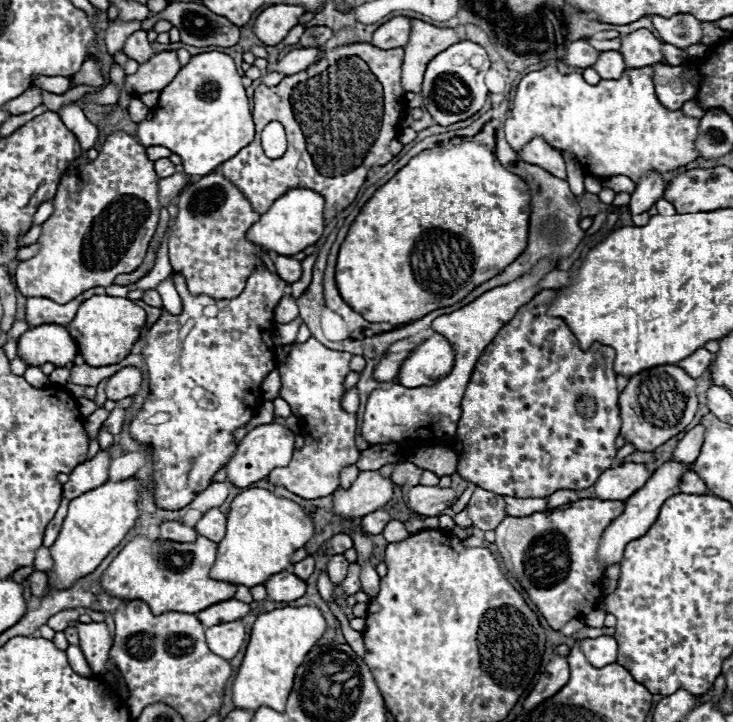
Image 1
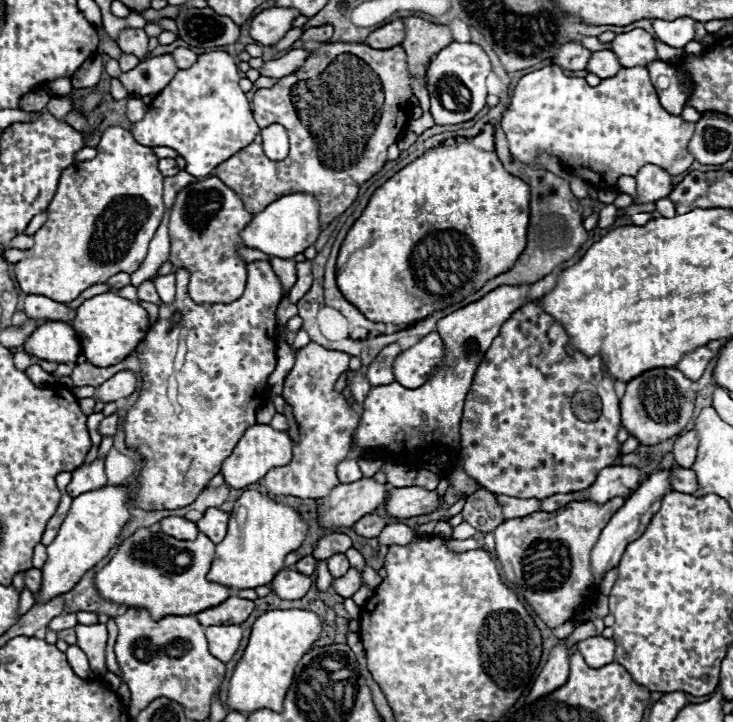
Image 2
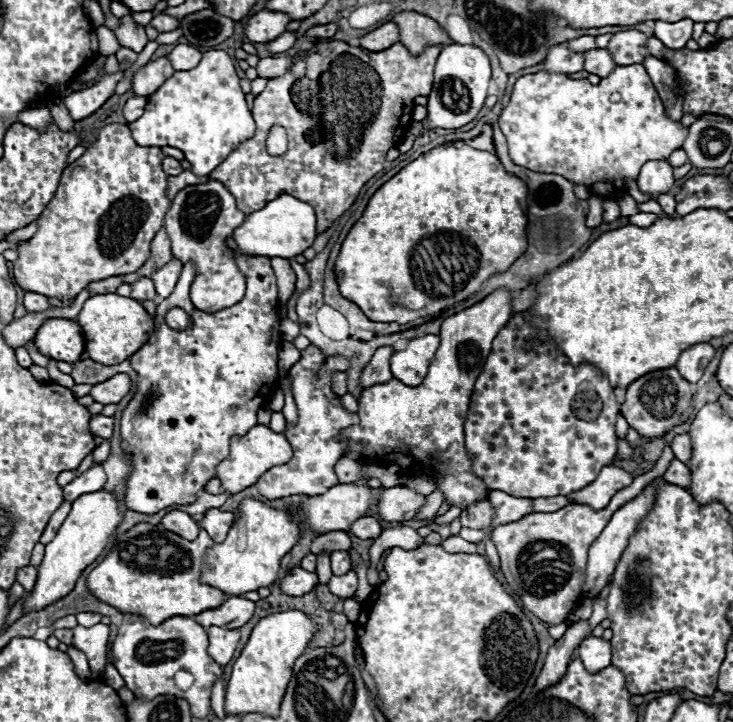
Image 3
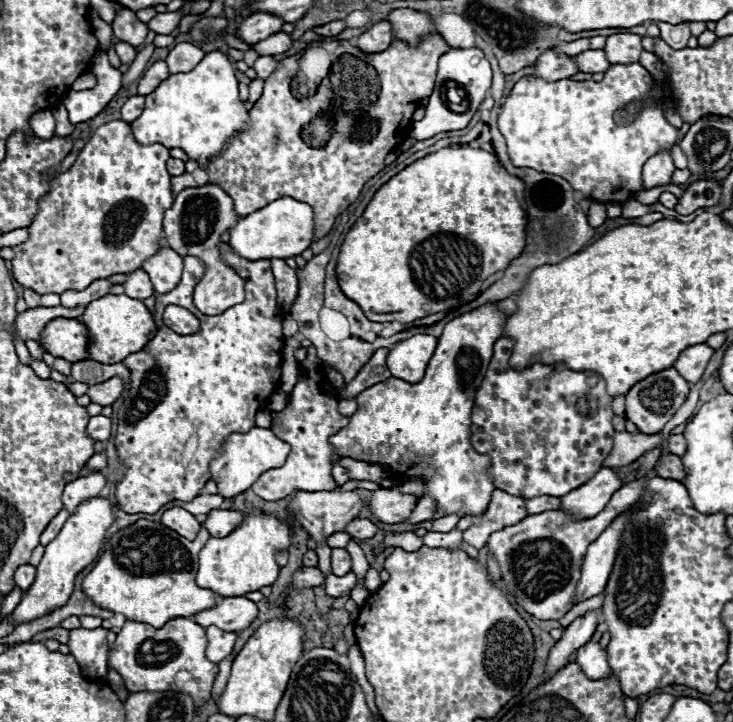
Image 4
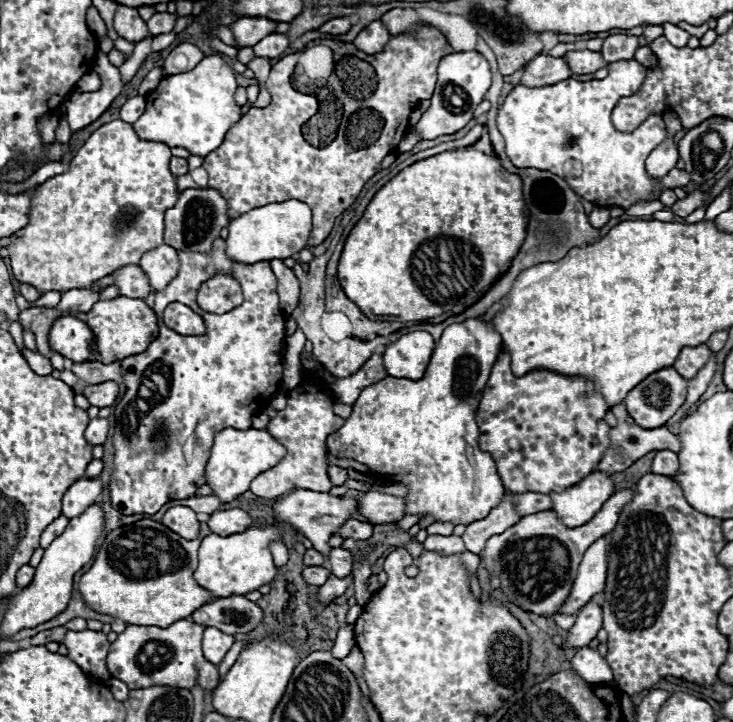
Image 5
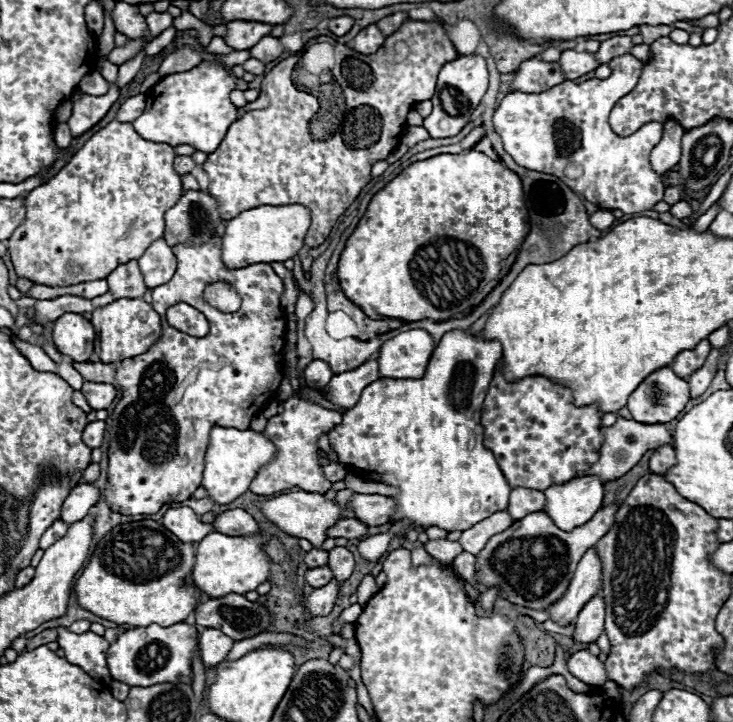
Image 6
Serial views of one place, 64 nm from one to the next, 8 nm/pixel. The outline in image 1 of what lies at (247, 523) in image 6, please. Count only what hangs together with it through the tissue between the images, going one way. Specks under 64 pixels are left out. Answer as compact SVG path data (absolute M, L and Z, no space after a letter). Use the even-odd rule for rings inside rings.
M212 508L198 520L194 528L200 536L206 536L212 542L220 542L226 532L226 516L218 508Z

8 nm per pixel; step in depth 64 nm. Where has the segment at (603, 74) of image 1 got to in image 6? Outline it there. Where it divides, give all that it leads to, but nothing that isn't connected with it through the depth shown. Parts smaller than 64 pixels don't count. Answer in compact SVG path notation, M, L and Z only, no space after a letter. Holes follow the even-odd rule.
M566 50L560 56L560 66L564 68L564 74L568 80L580 78L586 72L596 70L600 64L596 62L596 54L592 52L576 52L576 50Z

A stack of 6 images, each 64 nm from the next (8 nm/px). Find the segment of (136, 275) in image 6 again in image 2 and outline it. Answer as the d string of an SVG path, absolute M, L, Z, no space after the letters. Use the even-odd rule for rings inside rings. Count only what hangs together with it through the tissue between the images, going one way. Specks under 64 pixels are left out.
M142 282L140 286L138 286L138 300L146 300L146 302L152 302L152 304L162 304L162 300L158 298L158 294L156 294L156 288L154 288L154 284L152 282Z

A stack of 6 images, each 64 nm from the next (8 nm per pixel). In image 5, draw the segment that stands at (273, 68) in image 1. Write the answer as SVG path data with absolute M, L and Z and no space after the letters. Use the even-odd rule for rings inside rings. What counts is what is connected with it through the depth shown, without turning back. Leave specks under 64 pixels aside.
M254 58L254 60L248 64L248 68L254 70L256 80L258 80L260 84L264 84L266 78L268 78L268 72L270 72L270 68L272 68L272 62L270 62L270 58Z

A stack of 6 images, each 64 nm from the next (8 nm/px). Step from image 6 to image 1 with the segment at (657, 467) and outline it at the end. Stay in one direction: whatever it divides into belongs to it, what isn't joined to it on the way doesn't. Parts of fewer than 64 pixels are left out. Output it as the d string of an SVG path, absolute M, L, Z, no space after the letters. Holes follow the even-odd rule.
M686 472L682 476L682 482L680 482L680 492L686 492L686 494L712 494L706 484L700 480L700 476L696 472Z

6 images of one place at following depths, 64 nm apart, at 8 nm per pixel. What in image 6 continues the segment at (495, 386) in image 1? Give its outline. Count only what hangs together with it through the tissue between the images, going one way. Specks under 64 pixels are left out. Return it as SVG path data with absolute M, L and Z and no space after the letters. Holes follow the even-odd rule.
M500 364L496 366L494 378L486 392L480 424L484 426L484 446L494 452L510 488L540 488L540 492L544 492L550 486L580 478L592 464L596 464L604 442L602 412L598 404L574 406L572 390L544 376L528 376L516 382L506 382Z

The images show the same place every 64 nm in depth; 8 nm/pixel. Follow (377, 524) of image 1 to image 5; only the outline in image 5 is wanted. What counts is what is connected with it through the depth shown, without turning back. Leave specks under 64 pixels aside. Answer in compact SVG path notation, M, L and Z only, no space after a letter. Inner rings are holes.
M348 520L336 534L342 538L354 538L354 540L368 540L372 536L372 524L360 522L360 520Z

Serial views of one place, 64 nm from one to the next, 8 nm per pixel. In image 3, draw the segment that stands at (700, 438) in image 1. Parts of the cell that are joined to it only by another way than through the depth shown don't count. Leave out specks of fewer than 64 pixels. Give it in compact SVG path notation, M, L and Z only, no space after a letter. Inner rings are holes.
M680 434L674 438L672 442L672 450L674 450L674 456L680 460L680 462L688 462L692 458L692 440L690 440L690 434Z

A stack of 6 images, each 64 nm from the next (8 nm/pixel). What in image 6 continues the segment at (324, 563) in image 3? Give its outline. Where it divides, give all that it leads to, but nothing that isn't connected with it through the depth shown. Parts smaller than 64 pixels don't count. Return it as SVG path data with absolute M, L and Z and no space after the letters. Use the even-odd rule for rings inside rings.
M304 490L286 492L286 494L266 500L262 504L262 512L280 530L284 530L292 536L298 536L298 538L306 538L308 542L312 542L314 548L322 548L322 542L328 538L326 536L328 528L332 528L332 524L336 524L336 520L342 518L342 506L338 506L336 500L328 500L324 494L304 492Z

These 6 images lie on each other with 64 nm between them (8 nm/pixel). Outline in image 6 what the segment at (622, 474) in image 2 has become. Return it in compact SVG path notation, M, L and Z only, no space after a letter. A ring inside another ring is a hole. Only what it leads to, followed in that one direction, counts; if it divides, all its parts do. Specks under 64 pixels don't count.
M582 476L544 490L548 496L544 512L552 516L558 528L568 532L586 524L602 508L604 492L606 484L598 476Z

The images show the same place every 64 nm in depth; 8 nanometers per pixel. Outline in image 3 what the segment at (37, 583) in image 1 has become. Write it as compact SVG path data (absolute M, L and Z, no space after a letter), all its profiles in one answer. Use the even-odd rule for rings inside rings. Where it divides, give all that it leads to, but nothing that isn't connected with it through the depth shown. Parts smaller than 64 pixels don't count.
M24 566L18 570L18 582L24 586L26 592L32 592L34 590L34 584L38 580L38 570L34 566Z

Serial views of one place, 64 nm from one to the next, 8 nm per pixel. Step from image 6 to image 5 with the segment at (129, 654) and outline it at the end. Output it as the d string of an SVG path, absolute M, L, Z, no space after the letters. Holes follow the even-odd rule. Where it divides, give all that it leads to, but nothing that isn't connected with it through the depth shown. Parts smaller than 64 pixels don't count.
M178 620L168 628L128 624L126 630L118 634L118 640L110 646L108 670L114 678L126 682L130 690L152 686L174 686L192 690L194 686L200 686L204 694L210 694L218 686L218 668L202 656L202 634L204 626L190 620ZM152 640L154 652L150 656L148 652L144 652L144 646Z

